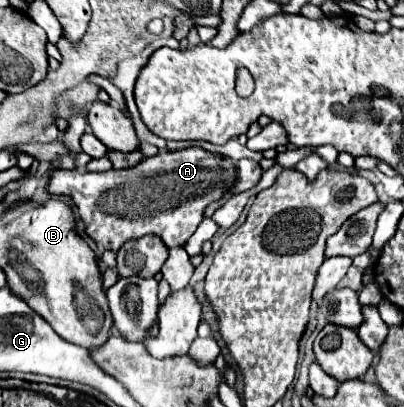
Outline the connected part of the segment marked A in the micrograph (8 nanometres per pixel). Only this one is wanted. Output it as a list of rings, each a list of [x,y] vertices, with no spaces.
[[[187,147],[181,151],[159,151],[135,167],[119,171],[89,173],[61,169],[53,173],[47,189],[73,197],[87,235],[105,249],[117,251],[125,241],[143,235],[159,235],[163,243],[173,249],[187,243],[205,219],[205,209],[221,201],[235,181],[237,167],[231,159],[205,151],[203,147]]]

